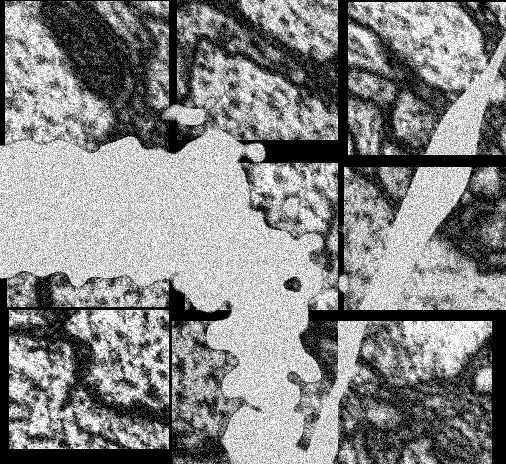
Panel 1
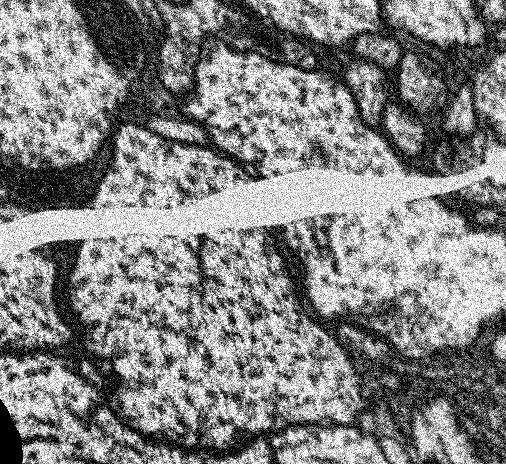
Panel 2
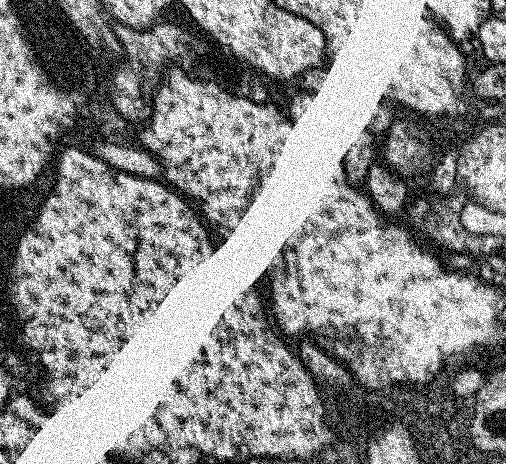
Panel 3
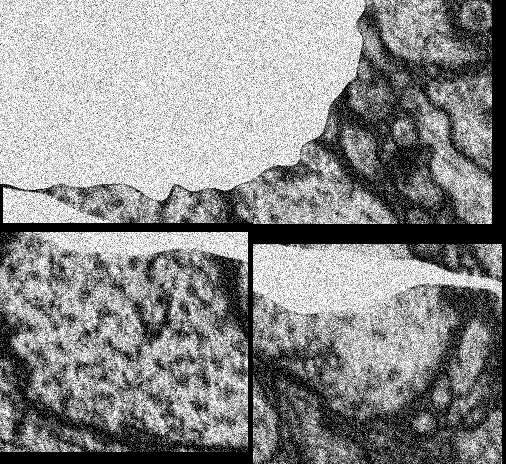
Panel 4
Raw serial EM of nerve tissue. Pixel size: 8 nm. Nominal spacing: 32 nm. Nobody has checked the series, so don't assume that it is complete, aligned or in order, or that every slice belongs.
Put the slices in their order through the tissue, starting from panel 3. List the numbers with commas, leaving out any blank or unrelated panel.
3, 2, 1, 4

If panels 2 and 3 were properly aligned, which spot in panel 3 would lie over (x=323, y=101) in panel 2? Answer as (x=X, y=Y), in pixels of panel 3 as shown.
(x=268, y=136)

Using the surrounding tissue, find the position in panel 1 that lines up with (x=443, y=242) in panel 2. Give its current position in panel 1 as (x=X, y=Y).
(x=454, y=279)

